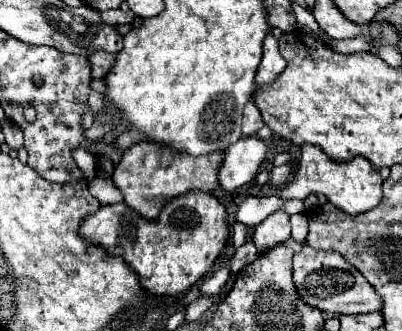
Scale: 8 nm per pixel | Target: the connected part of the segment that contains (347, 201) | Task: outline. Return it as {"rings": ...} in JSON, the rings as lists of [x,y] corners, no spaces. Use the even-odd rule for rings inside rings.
{"rings":[[[303,144],[301,146],[301,160],[299,160],[299,168],[297,174],[293,176],[293,180],[281,188],[279,198],[283,200],[303,200],[313,192],[319,192],[323,196],[327,196],[327,200],[337,206],[339,210],[357,216],[361,212],[367,212],[371,208],[375,208],[381,202],[383,190],[381,190],[383,178],[379,176],[377,168],[371,166],[371,162],[363,156],[355,156],[349,162],[335,162],[331,160],[323,150],[319,150],[317,146],[311,144]]]}

